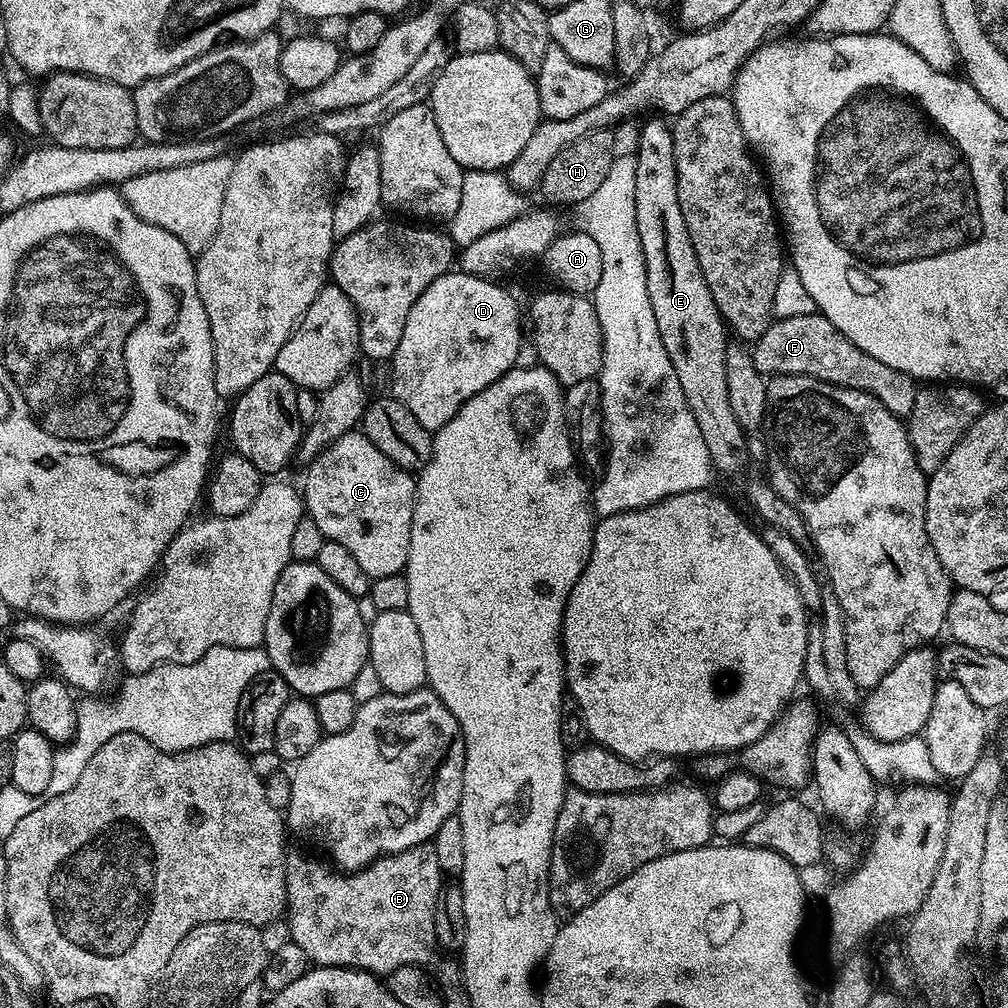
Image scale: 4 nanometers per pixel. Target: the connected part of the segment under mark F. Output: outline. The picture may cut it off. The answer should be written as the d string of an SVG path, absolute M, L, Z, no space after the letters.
M817 311L798 314L796 318L773 319L768 329L754 341L751 354L754 366L761 374L813 376L843 388L857 388L878 398L886 410L901 418L907 418L914 410L917 381L886 366L886 362L878 362L878 358L870 358L866 350L858 350L846 334L839 332Z

